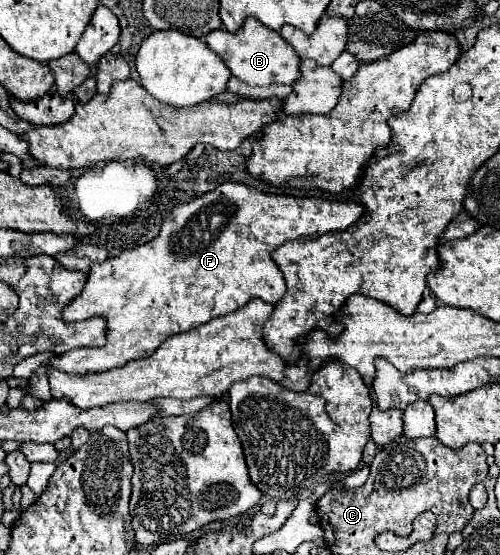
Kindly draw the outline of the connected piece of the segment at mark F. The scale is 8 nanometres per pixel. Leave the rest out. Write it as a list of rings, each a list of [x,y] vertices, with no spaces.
[[[225,182],[191,202],[175,206],[173,212],[163,220],[159,234],[151,238],[147,244],[131,246],[119,252],[117,256],[107,258],[103,264],[89,266],[87,282],[81,294],[73,298],[73,302],[69,302],[69,306],[65,306],[63,310],[63,322],[77,322],[93,316],[103,316],[107,322],[107,344],[103,348],[69,350],[61,356],[51,358],[27,380],[29,382],[27,394],[41,402],[53,400],[47,380],[49,366],[69,374],[107,372],[113,368],[121,368],[131,360],[151,356],[161,346],[161,342],[165,342],[169,336],[187,332],[213,318],[235,312],[241,306],[245,306],[249,300],[261,298],[263,302],[277,304],[285,294],[285,280],[281,270],[273,266],[275,262],[271,260],[269,254],[289,240],[315,238],[333,230],[343,232],[353,222],[357,222],[361,214],[363,214],[363,206],[357,202],[329,202],[329,200],[295,198],[283,194],[275,196],[275,194],[259,192],[257,188],[239,182]]]

